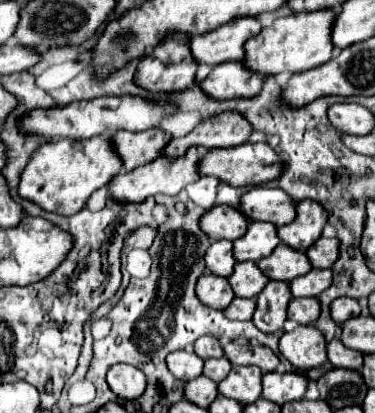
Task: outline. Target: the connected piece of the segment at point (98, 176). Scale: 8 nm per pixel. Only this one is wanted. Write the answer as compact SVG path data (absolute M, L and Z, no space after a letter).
M99 135L95 139L59 139L55 143L43 143L29 165L25 167L19 183L19 195L41 205L45 211L75 215L79 213L89 195L107 185L121 171L121 157L109 135Z

